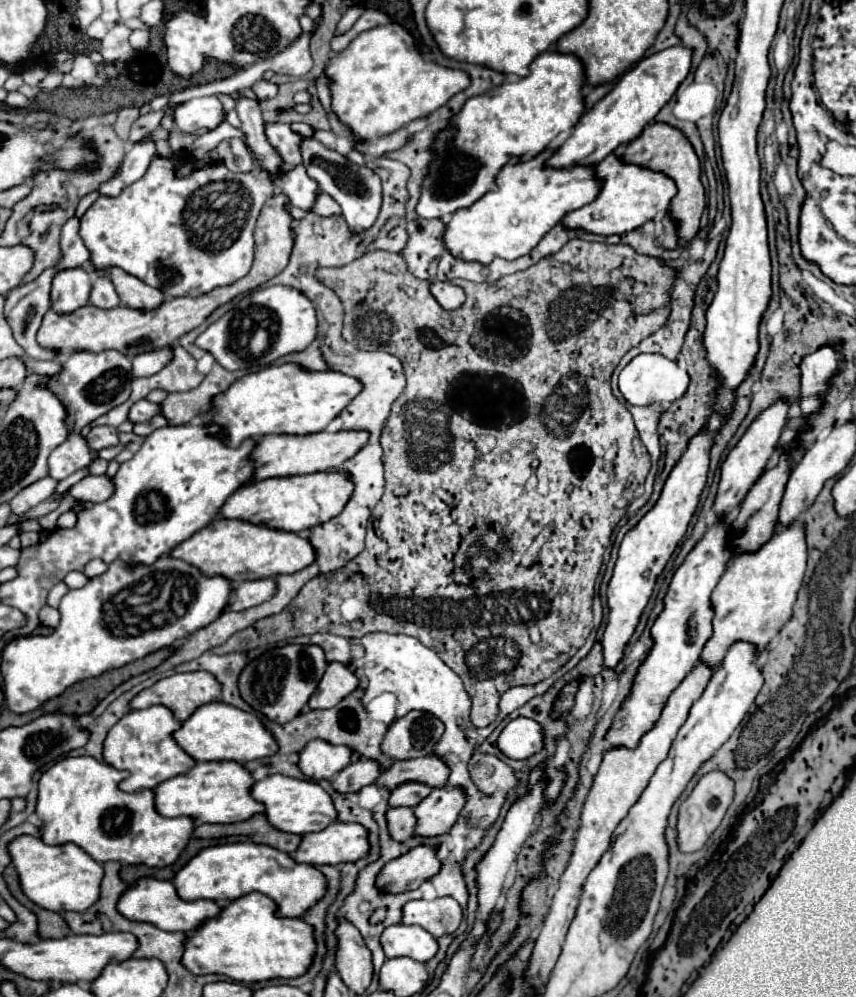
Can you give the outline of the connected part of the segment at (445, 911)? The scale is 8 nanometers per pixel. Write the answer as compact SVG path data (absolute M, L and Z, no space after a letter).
M454 898L410 900L404 906L404 924L416 924L434 938L454 934L462 922L462 908Z

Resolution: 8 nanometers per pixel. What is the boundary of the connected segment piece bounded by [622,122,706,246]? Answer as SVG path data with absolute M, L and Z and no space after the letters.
M664 122L648 124L636 140L632 140L628 146L624 146L622 158L630 164L640 164L644 168L664 172L676 182L678 196L674 196L674 200L672 200L670 214L680 224L680 246L686 246L686 242L692 240L694 234L698 232L700 216L702 216L702 210L704 210L704 204L706 204L704 186L700 182L700 160L698 160L696 152L692 150L692 144L686 138L686 134L678 128L674 128L674 126L664 124Z

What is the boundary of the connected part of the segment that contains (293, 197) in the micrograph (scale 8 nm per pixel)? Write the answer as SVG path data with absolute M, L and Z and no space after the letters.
M296 166L288 174L284 174L280 180L276 180L276 192L284 192L292 206L298 206L302 210L312 210L312 202L316 202L316 180L312 180L304 166Z

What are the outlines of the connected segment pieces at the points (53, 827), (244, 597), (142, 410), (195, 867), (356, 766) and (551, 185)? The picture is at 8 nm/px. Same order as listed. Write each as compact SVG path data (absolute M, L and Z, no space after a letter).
M76 756L76 758L64 758L56 762L48 772L42 774L38 784L38 804L36 814L42 818L42 840L46 844L62 846L68 842L78 844L82 850L86 850L96 862L108 862L116 860L122 864L146 864L152 868L164 868L170 866L180 852L186 848L186 844L192 838L194 830L194 818L180 816L180 818L164 818L158 814L154 806L154 790L142 790L142 792L122 792L118 784L128 774L122 770L116 770L114 766L106 762L98 762L88 756Z
M260 578L260 580L248 580L234 588L234 594L230 598L228 610L246 610L252 606L258 606L272 598L276 594L276 578Z
M140 400L140 402L136 402L136 404L132 406L128 418L138 424L138 422L148 422L148 420L154 418L156 414L160 414L160 404L154 404L154 402L150 402L150 400Z
M236 842L204 848L174 876L174 884L178 896L184 900L204 898L226 902L232 898L242 898L250 892L262 892L278 904L280 916L296 918L300 918L304 910L310 910L316 902L320 902L320 898L324 898L328 890L328 880L316 866L294 862L290 854L256 842Z
M360 758L360 760L348 764L344 770L340 770L336 780L332 782L332 786L334 786L334 790L338 790L342 794L358 792L360 788L376 782L380 772L382 772L382 766L378 760Z
M542 150L526 162L512 158L496 176L498 192L488 192L472 206L454 212L452 220L446 224L446 248L456 258L480 264L490 264L494 258L516 260L530 254L566 214L592 202L602 190L596 166L576 164L572 168L552 168L546 166L552 154L554 150Z

